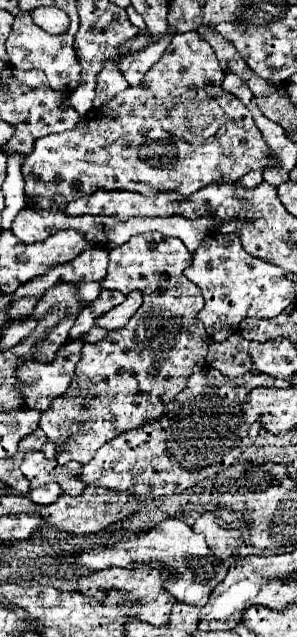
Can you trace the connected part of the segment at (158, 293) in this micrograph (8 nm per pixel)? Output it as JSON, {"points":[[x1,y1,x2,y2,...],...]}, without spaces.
{"points":[[160,232,132,236,126,244,110,250,108,274,100,282,100,286,120,290,124,294,138,288,144,294,144,304,130,318,124,330,112,330,106,342,102,340,96,344,84,344,82,358,76,364,74,382,64,396,66,402,52,402,52,406,46,412,42,412,40,428,44,430,44,434,52,442,64,444,58,456,60,464,66,464,70,460,86,464,108,440,116,438,118,434,130,428,142,426,146,420,160,418,164,414,164,406,170,400,174,400,174,396,186,386,188,378,194,372,204,370,206,350,212,340,210,336,206,336,204,326,200,326,200,320,196,318,204,306,204,298,200,294,200,288,184,276,184,268,188,268,190,264,192,254,188,254,188,248,178,238,168,238]]}

